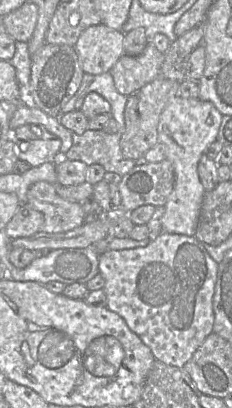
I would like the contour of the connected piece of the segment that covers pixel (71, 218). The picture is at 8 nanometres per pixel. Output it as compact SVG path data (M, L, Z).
M39 181L30 186L26 204L41 212L44 223L40 232L65 233L85 222L81 203L63 199L57 193L58 184Z

